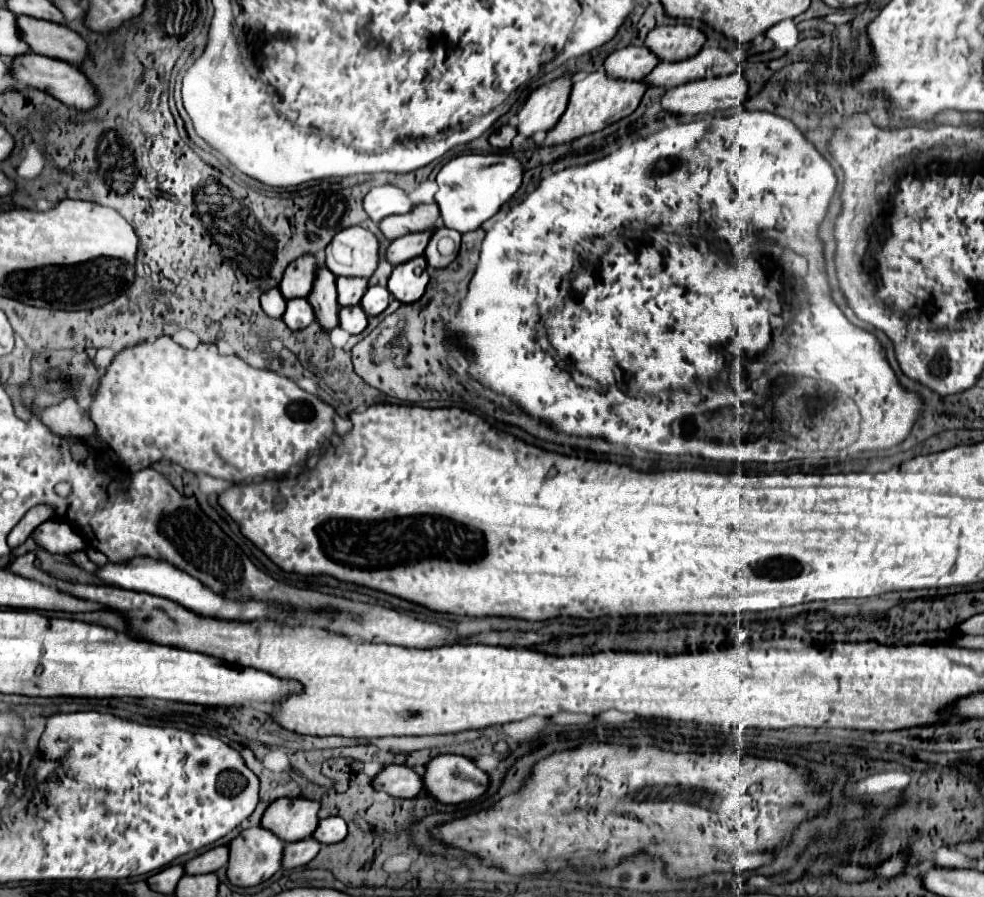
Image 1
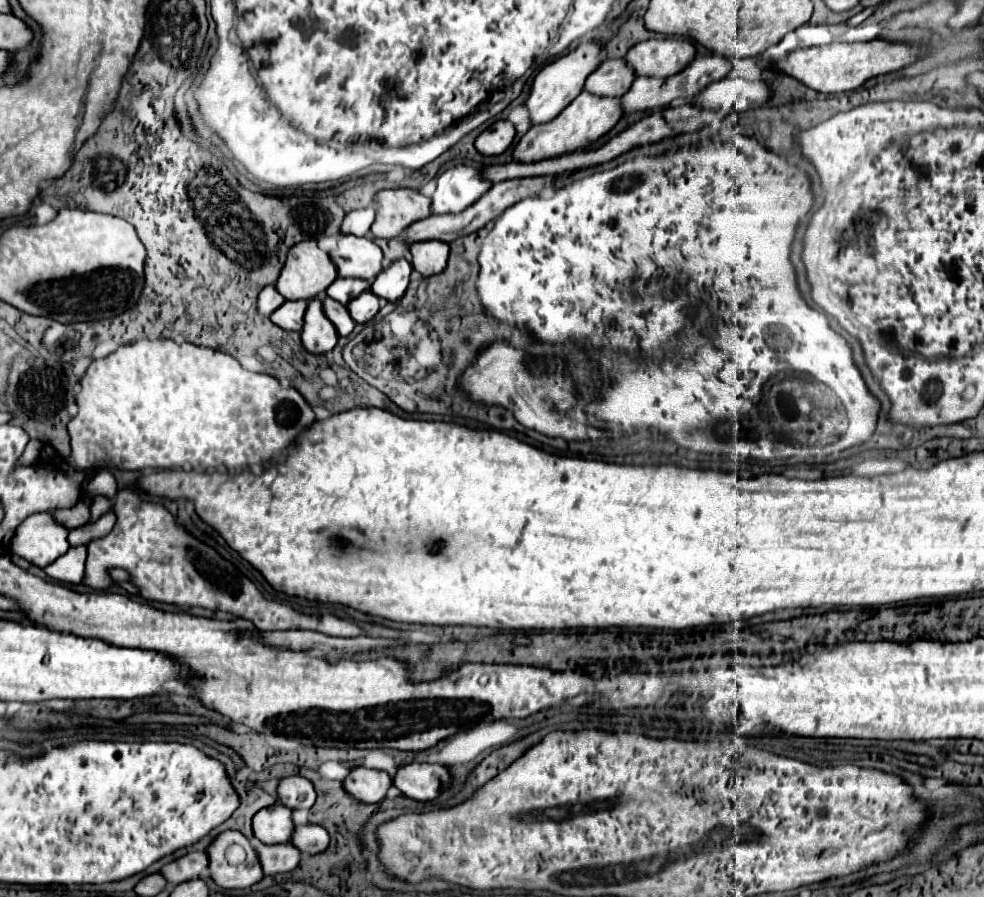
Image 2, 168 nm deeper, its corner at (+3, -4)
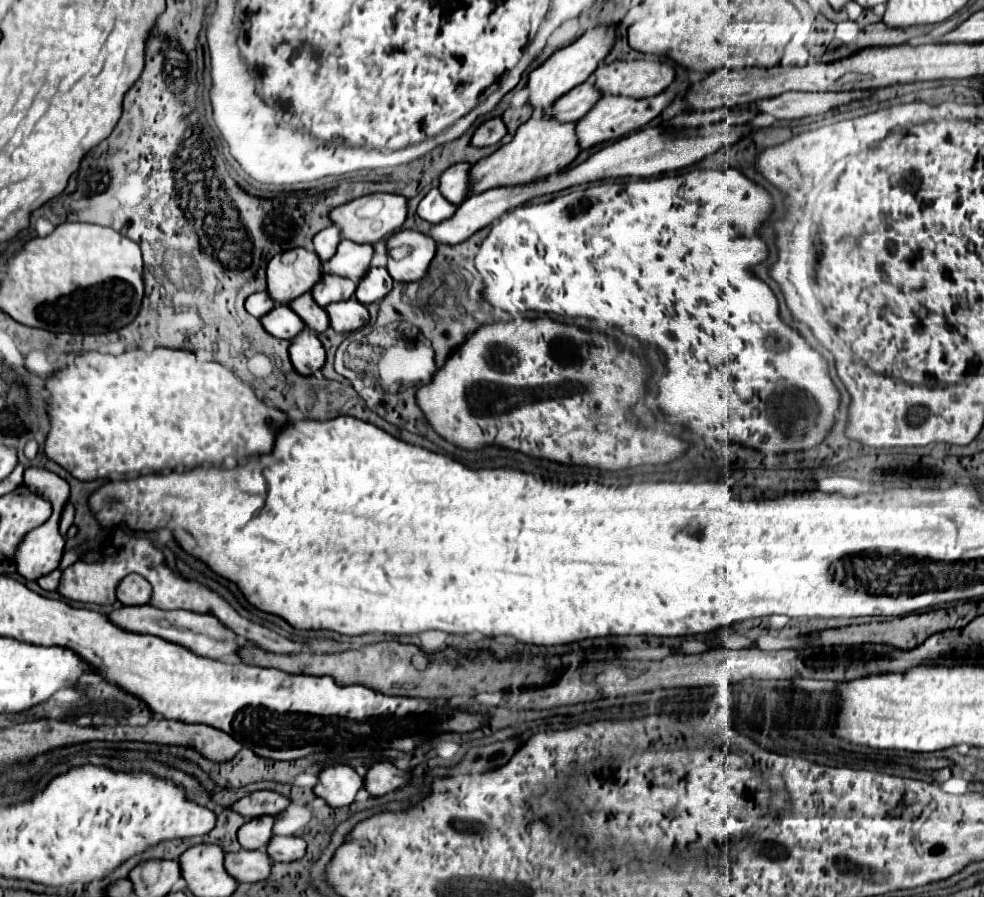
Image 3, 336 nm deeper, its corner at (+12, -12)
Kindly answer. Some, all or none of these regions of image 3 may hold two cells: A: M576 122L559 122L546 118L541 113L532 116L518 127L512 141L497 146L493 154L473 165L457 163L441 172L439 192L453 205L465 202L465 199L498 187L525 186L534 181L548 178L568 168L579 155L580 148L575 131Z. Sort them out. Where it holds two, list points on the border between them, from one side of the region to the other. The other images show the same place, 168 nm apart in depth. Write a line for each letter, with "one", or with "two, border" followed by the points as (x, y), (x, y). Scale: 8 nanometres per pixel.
A: two, border (472, 165), (468, 169), (470, 181), (467, 186), (468, 196)

